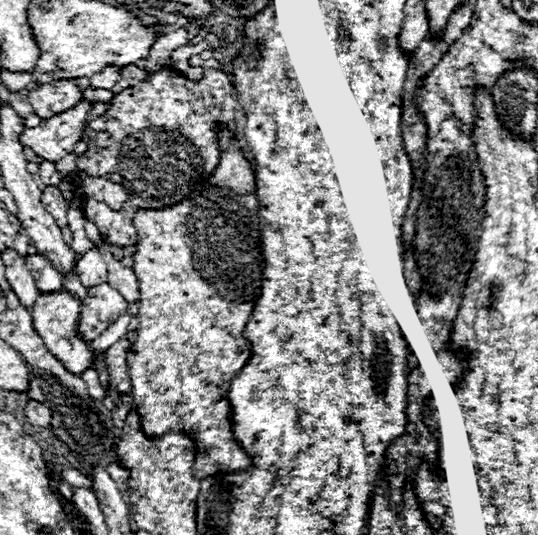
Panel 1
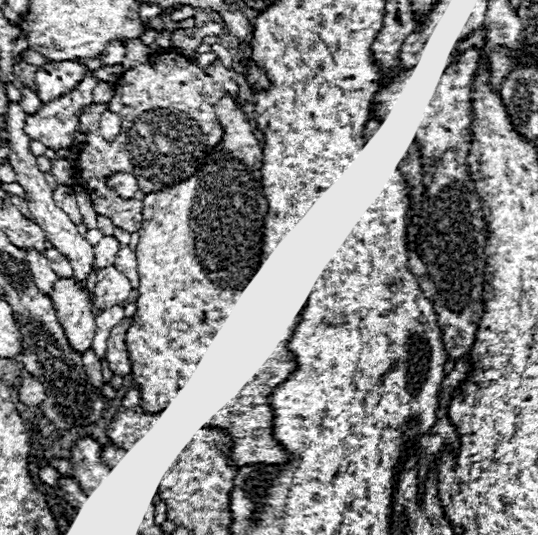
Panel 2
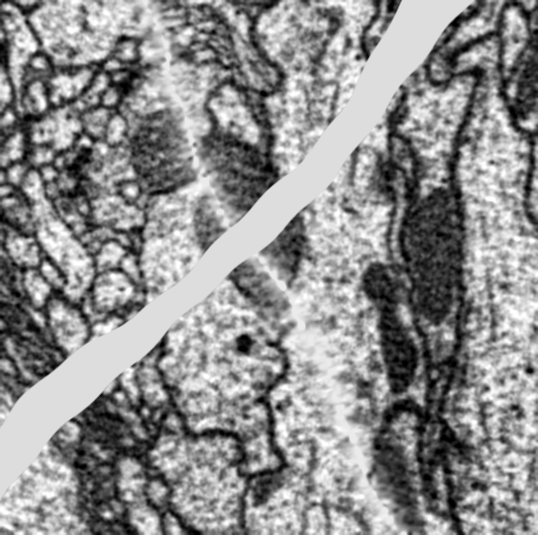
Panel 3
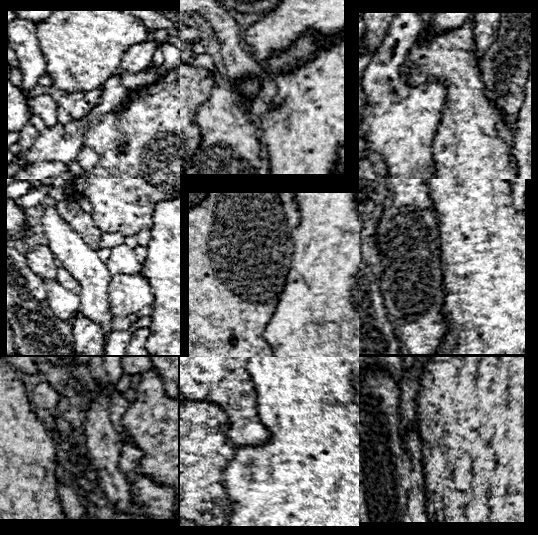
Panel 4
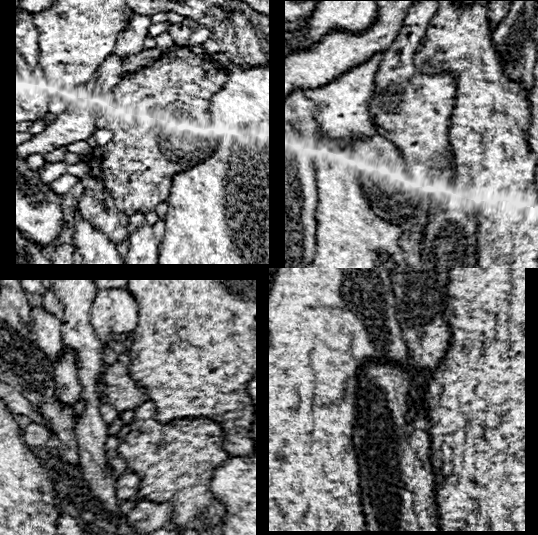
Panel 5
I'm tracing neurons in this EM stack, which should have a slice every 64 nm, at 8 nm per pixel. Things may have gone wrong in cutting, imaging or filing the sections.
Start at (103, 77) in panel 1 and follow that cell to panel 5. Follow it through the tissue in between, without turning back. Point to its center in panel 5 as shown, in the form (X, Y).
(131, 42)

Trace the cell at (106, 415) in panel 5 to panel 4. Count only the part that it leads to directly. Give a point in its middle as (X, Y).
(116, 349)

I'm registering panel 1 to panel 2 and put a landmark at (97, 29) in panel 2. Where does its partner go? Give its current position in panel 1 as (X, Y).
(95, 49)

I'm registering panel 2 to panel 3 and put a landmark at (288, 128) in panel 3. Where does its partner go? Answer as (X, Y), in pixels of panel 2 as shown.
(285, 138)

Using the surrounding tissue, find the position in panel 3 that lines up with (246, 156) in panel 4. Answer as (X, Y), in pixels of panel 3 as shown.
(253, 135)

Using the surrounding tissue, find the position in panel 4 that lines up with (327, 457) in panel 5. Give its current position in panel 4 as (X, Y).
(341, 458)

